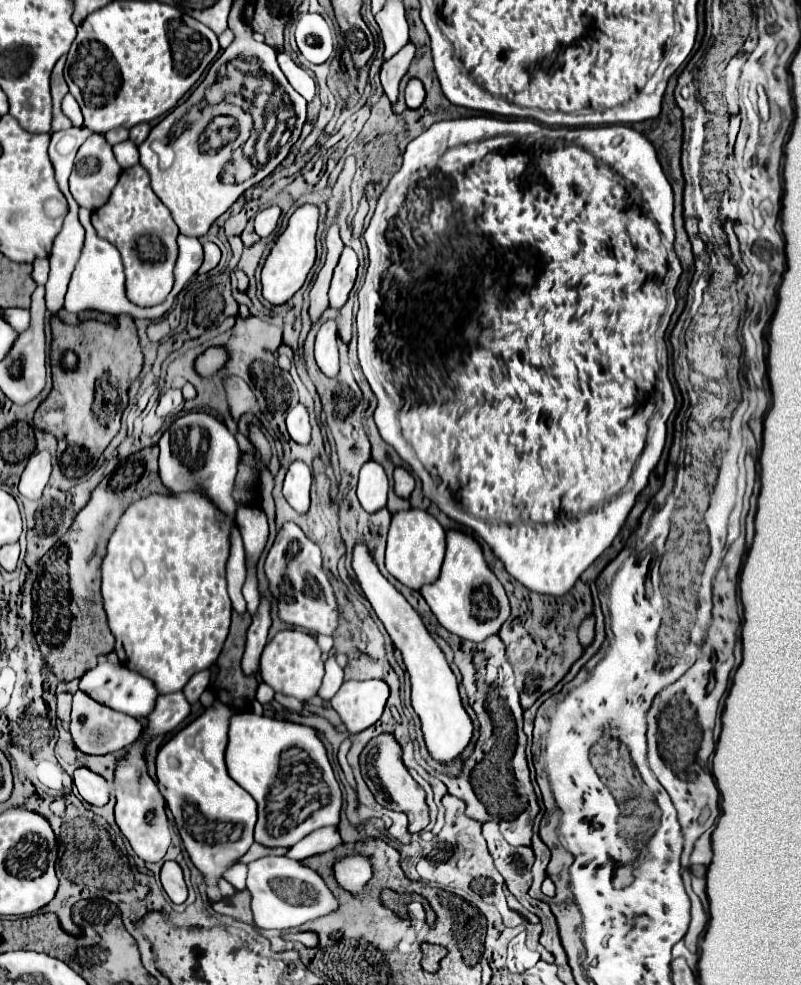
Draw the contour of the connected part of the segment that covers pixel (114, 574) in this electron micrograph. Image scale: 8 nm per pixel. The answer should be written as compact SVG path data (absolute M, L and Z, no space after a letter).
M179 492L179 494L149 494L137 502L133 502L121 516L113 536L109 538L107 544L107 554L103 558L101 564L101 596L103 596L103 608L107 614L107 624L113 632L113 636L117 638L115 644L115 654L119 656L119 660L129 666L129 670L137 670L139 674L143 674L145 678L149 678L155 688L159 690L159 694L169 694L169 692L177 692L183 690L183 686L189 682L189 678L193 674L197 674L199 670L207 670L215 664L223 642L229 634L229 620L231 620L231 600L227 594L227 582L225 582L225 564L229 558L229 536L231 536L231 524L233 518L227 518L225 512L221 512L203 492Z

